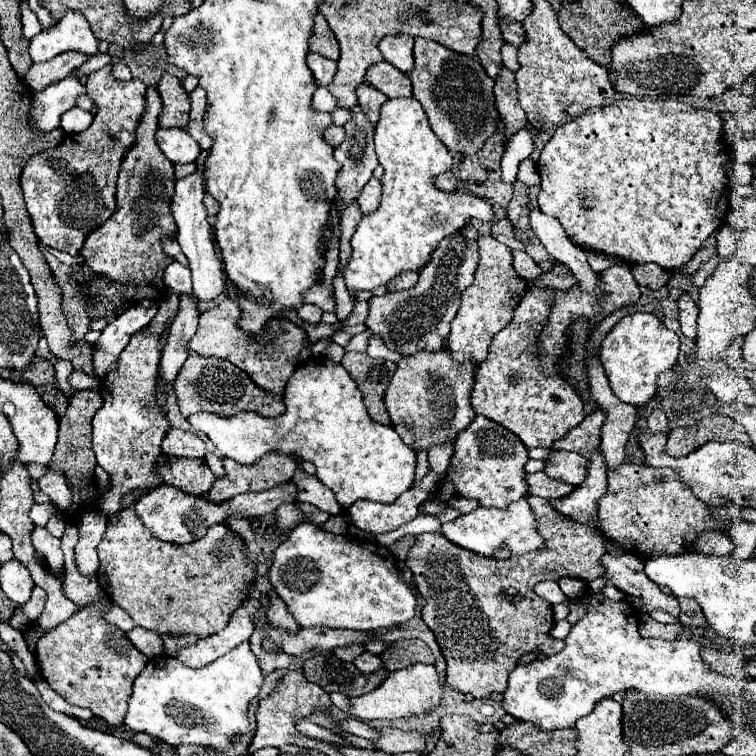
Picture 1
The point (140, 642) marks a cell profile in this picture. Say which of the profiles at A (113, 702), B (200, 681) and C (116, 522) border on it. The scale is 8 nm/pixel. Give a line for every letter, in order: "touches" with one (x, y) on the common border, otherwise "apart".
A: touches (135, 647)
B: touches (155, 656)
C: touches (148, 629)

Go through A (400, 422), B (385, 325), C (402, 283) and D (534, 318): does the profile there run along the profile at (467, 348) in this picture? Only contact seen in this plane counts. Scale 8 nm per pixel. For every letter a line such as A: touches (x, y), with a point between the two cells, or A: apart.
A: touches (462, 362)
B: touches (464, 290)
C: apart
D: touches (502, 328)

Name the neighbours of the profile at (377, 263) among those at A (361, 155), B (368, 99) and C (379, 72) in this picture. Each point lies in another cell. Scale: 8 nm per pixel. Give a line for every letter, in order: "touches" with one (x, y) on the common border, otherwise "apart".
A: touches (374, 145)
B: touches (379, 111)
C: touches (400, 97)

